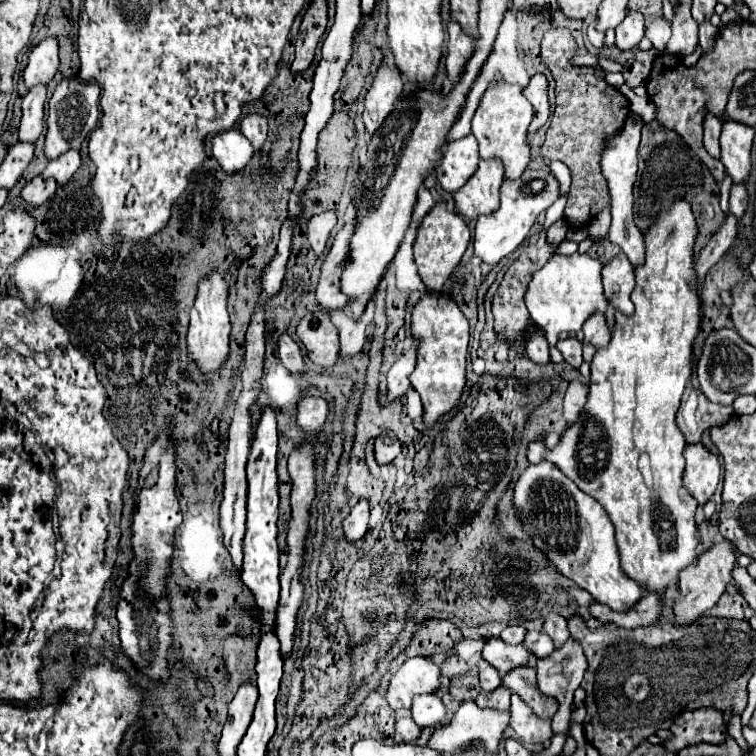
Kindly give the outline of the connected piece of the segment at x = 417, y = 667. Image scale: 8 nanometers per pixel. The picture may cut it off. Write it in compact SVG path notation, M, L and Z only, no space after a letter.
M426 657L408 659L392 677L386 701L394 711L410 709L414 695L430 695L440 689L440 667Z

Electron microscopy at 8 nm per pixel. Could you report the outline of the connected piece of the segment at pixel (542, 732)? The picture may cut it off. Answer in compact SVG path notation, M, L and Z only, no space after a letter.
M512 695L512 717L510 727L516 731L518 739L526 745L542 745L546 739L550 739L554 733L550 729L550 721L538 719L532 709L518 697Z

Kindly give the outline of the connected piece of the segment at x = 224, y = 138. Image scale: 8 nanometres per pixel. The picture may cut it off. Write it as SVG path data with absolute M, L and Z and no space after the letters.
M238 129L224 131L212 139L212 155L226 175L236 175L244 171L244 167L252 159L252 153L254 149L250 141Z

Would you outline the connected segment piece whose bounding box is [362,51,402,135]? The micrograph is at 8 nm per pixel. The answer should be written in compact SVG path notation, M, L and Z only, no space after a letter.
M384 51L384 65L378 69L372 87L366 93L364 125L370 135L374 135L386 117L394 111L394 103L402 93L402 73L394 67L392 53Z

